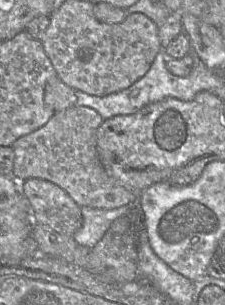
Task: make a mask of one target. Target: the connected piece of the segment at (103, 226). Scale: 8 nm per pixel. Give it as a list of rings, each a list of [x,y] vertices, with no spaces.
[[[86,206],[80,208],[83,223],[72,237],[77,245],[85,248],[95,246],[115,219],[131,213],[130,206],[121,206],[115,209],[97,209]]]

